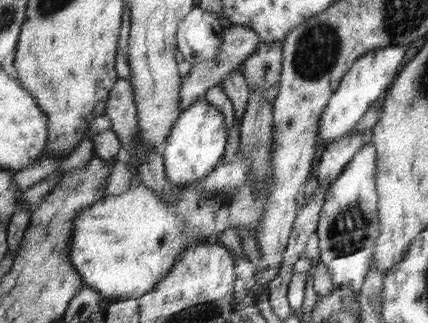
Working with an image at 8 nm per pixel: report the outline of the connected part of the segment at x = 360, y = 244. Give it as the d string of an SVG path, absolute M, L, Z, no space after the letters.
M369 141L349 162L341 176L327 187L325 204L318 224L317 235L322 251L320 260L329 269L329 275L337 288L356 293L362 291L366 277L373 269L377 238L381 237L377 164L377 147Z

